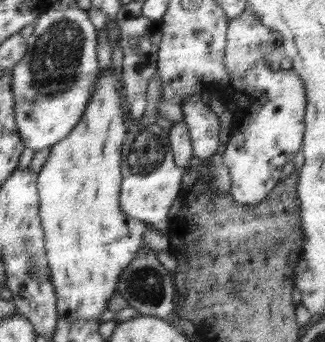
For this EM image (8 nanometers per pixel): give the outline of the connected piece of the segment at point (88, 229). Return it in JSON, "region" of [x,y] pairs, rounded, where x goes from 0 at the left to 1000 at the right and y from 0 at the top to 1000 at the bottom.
{"region":[[[348,187],[332,202],[305,196],[280,292],[249,351],[188,415],[151,430],[151,456],[114,506],[120,637],[135,678],[145,787],[175,865],[178,939],[298,939],[311,947],[311,921],[332,906],[342,865],[363,851],[375,798],[406,772],[422,734],[437,722],[440,678],[452,673],[440,646],[391,632],[369,605],[372,442],[394,377],[382,360],[388,333],[372,316],[369,269],[378,246],[357,225],[351,199]]]}

